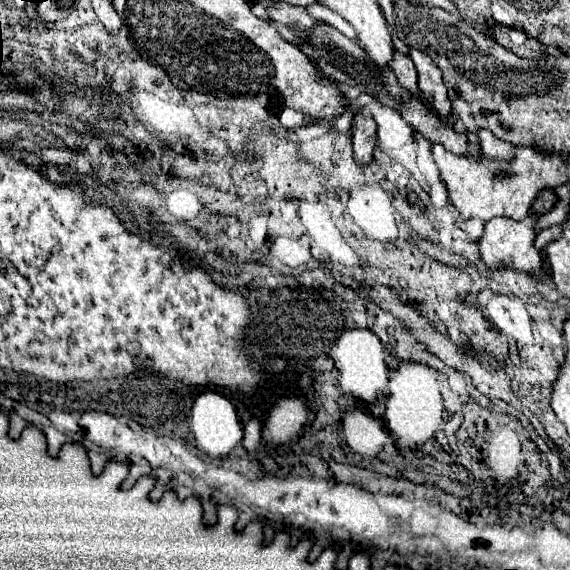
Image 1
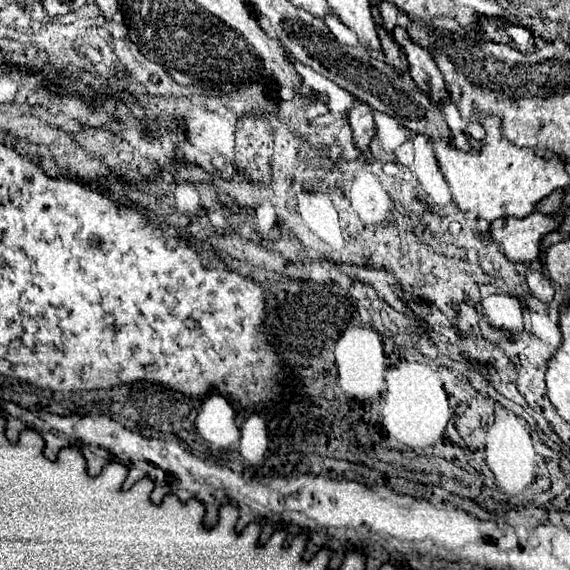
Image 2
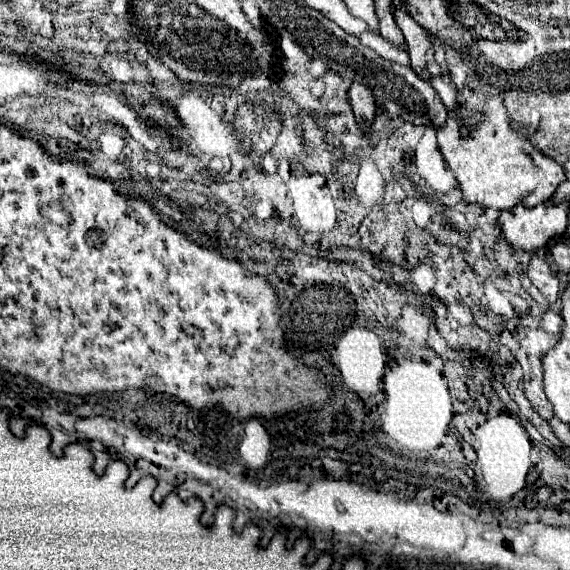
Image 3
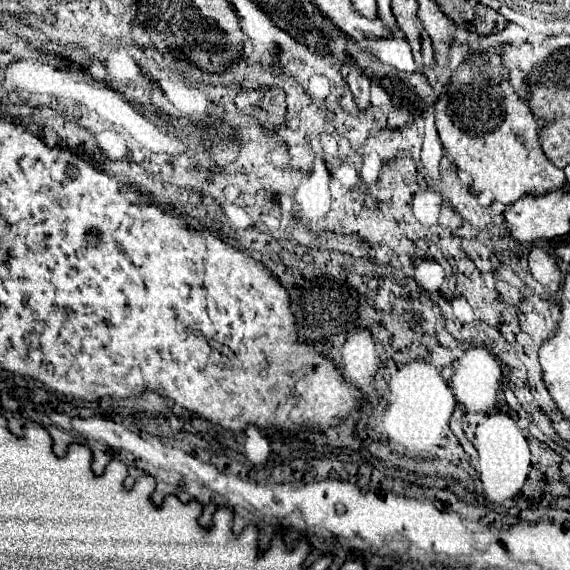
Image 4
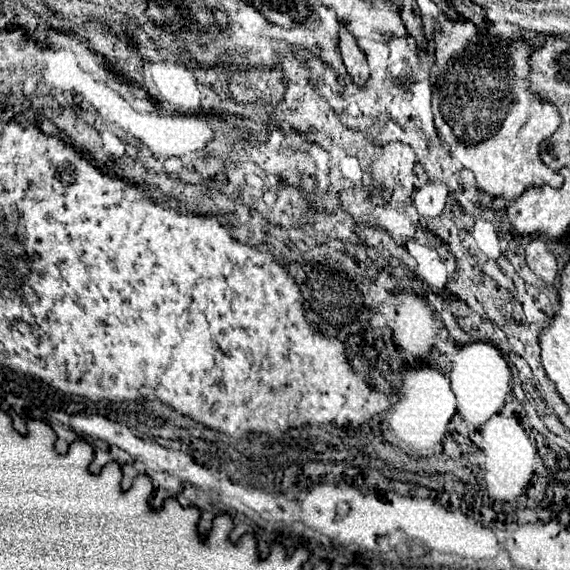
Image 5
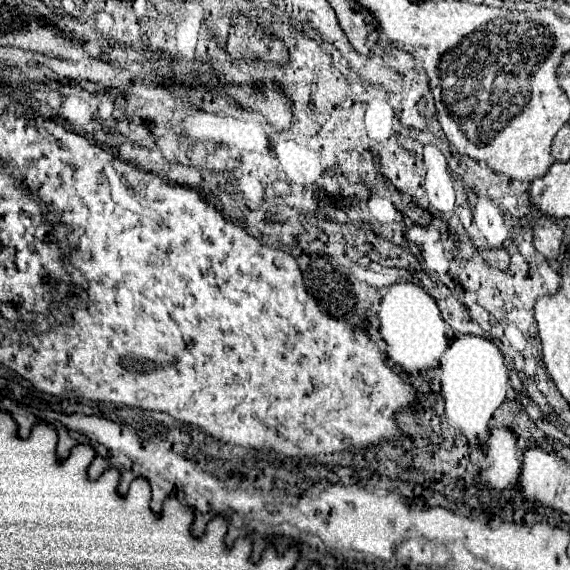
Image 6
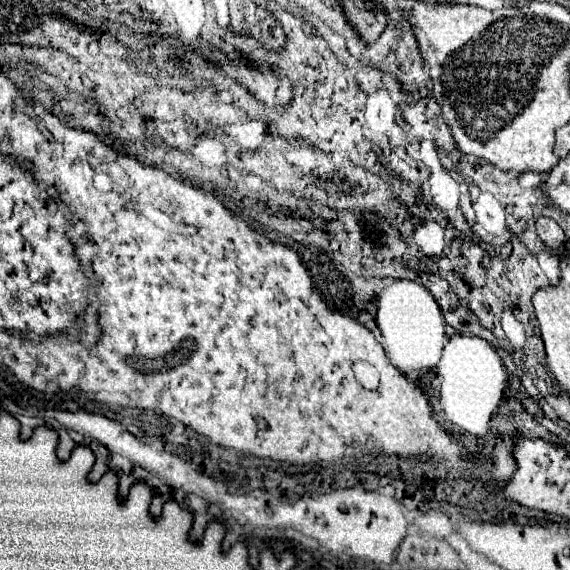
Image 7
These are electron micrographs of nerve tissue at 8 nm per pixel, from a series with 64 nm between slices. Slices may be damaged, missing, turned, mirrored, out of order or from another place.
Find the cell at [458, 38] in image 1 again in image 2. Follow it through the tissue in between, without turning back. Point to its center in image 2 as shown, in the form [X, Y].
[554, 101]

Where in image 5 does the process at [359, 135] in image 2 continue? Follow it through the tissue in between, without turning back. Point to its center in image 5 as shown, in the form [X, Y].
[355, 58]

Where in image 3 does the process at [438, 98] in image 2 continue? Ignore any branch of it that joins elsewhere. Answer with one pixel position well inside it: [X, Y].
[421, 52]

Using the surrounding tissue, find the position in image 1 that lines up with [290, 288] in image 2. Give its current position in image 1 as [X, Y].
[286, 291]

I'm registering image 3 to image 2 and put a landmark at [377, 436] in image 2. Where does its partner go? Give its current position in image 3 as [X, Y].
[378, 438]

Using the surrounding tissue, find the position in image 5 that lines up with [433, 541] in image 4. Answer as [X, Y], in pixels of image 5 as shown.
[438, 543]

